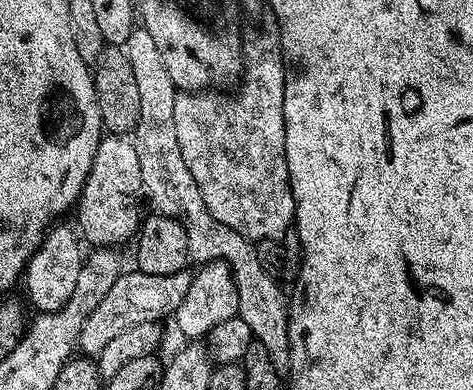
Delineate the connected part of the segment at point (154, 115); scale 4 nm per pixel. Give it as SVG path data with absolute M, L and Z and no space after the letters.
M144 26L134 27L133 33L123 45L127 58L131 58L131 70L135 74L135 86L139 90L139 122L131 133L135 154L139 154L139 170L144 195L163 216L174 216L185 225L189 239L189 259L198 265L210 260L224 260L237 283L239 310L237 315L247 326L251 326L254 341L267 350L269 360L279 370L289 366L289 300L276 284L274 277L263 270L254 248L254 241L248 240L239 230L231 230L219 222L203 202L203 194L183 162L179 150L179 138L175 138L175 98L179 89L171 82L167 66L163 66L163 54L155 46L155 38L147 34Z

